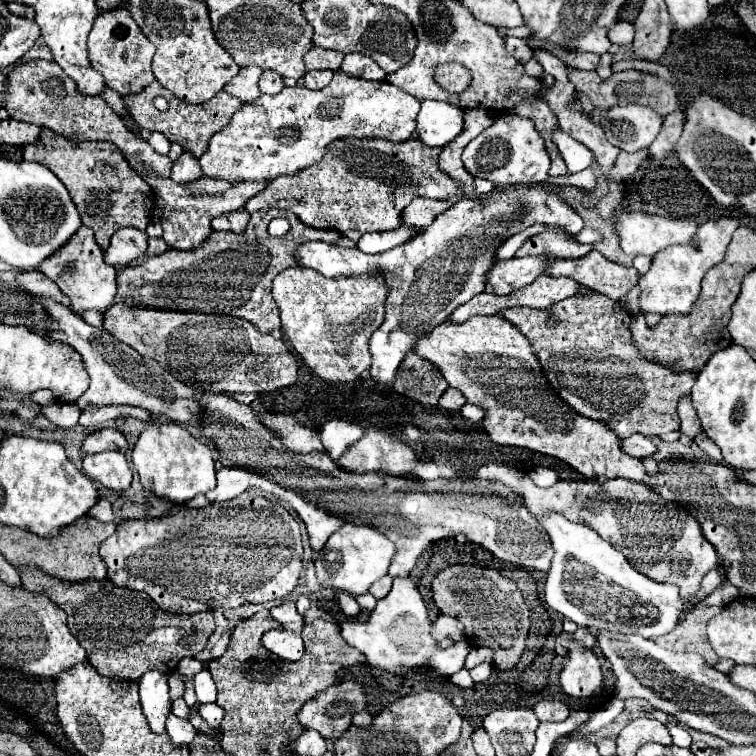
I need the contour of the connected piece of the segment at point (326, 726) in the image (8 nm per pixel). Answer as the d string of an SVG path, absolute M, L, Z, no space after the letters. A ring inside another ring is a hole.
M356 680L330 686L312 698L298 714L304 728L318 730L326 740L338 740L352 726L352 716L368 708L368 694Z

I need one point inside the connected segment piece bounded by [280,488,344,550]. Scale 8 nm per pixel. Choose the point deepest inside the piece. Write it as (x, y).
(321, 526)

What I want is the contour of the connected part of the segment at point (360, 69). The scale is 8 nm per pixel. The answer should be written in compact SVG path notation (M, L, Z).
M364 54L344 56L340 70L354 78L364 78L364 80L384 80L386 78L386 72L378 70L376 62L372 62L372 58L364 56Z

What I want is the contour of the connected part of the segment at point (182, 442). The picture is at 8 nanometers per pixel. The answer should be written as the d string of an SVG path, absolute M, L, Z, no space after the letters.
M176 424L148 426L140 434L132 450L132 462L144 490L150 490L160 498L170 500L172 504L184 504L192 500L196 494L210 492L216 488L212 450L206 444L202 444L198 438L194 438L188 430Z

